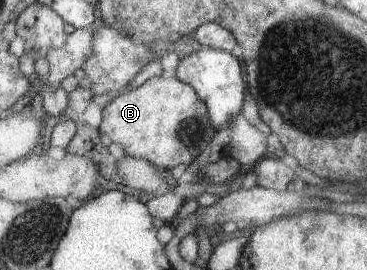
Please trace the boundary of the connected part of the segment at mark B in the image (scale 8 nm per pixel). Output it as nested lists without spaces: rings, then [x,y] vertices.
[[[163,76],[152,77],[132,90],[123,90],[113,100],[104,103],[101,111],[101,120],[98,126],[99,134],[105,134],[111,142],[121,145],[127,157],[143,159],[155,165],[160,170],[173,168],[181,162],[190,162],[211,143],[214,135],[212,123],[208,117],[206,104],[197,98],[192,86],[177,80],[166,79]]]

